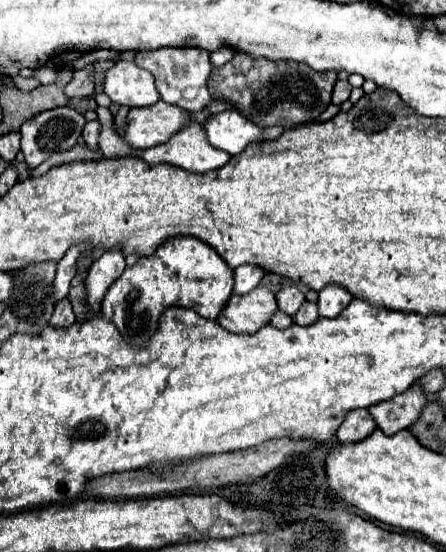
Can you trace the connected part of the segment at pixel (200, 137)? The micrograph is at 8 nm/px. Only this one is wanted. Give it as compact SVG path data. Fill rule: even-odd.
M189 122L169 142L137 150L133 152L133 156L135 154L149 164L173 164L189 172L215 170L225 166L231 158L231 154L207 142L207 134L203 132L203 126L199 122Z

